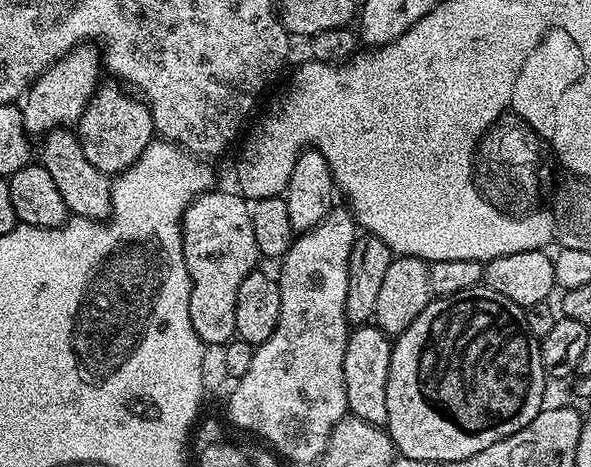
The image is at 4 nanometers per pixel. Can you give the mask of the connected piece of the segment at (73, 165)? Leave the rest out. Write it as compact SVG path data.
M52 130L42 140L41 163L45 170L49 170L61 198L65 198L68 213L96 222L106 221L111 215L111 180L108 173L97 170L97 166L85 158L85 150L81 150L78 135L71 130Z

